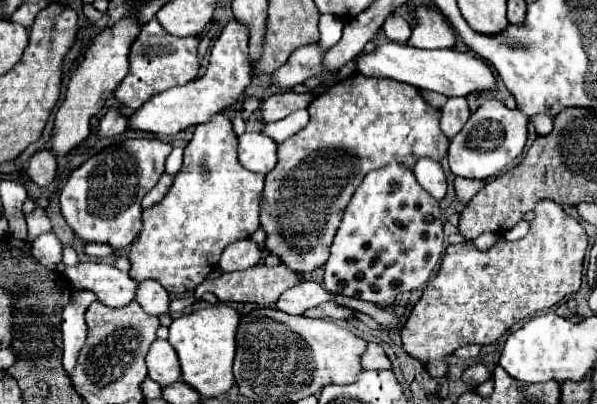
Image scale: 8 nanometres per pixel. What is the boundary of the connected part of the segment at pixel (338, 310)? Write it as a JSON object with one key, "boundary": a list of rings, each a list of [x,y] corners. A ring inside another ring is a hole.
{"boundary":[[[327,301],[327,303],[321,303],[319,307],[313,307],[309,309],[309,313],[305,313],[307,317],[313,317],[313,319],[341,319],[341,321],[347,321],[347,319],[353,319],[355,317],[355,311],[349,309],[349,307],[343,307],[343,305],[337,305],[335,301]]]}

